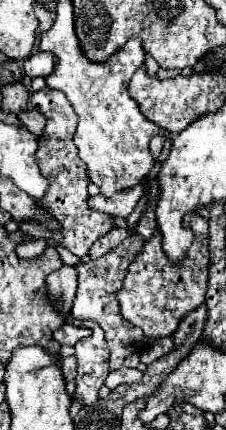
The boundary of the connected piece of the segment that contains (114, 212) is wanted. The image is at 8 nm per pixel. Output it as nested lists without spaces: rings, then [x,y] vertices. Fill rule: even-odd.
[[[147,178],[141,180],[133,188],[125,188],[121,192],[117,192],[111,198],[105,198],[103,194],[97,194],[97,196],[89,198],[89,206],[93,206],[93,210],[101,210],[101,212],[105,212],[109,216],[127,218],[133,212],[133,208],[139,202],[139,198],[145,194],[145,186],[147,186]]]

